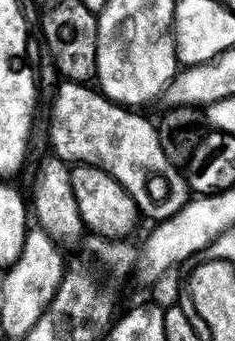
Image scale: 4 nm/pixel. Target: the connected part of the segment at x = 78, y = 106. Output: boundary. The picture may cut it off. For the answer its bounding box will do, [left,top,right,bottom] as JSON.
[51,81,189,221]

